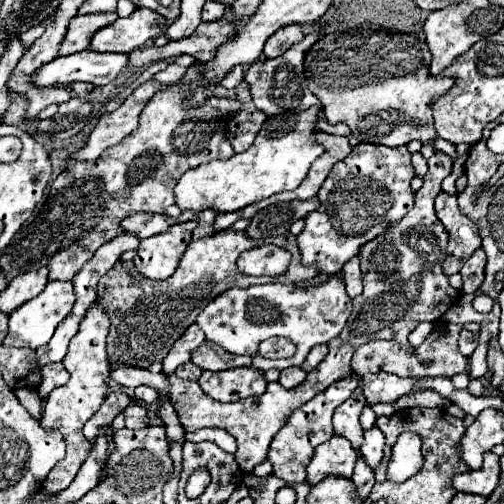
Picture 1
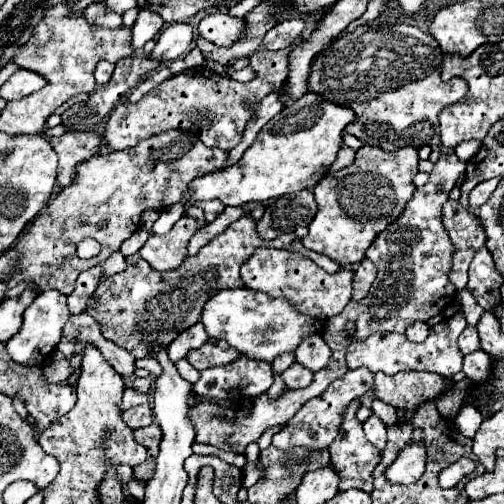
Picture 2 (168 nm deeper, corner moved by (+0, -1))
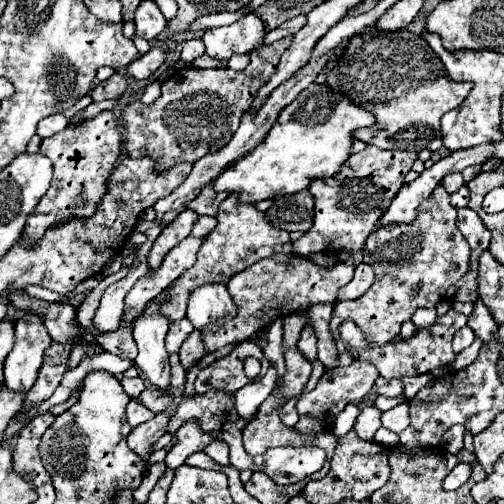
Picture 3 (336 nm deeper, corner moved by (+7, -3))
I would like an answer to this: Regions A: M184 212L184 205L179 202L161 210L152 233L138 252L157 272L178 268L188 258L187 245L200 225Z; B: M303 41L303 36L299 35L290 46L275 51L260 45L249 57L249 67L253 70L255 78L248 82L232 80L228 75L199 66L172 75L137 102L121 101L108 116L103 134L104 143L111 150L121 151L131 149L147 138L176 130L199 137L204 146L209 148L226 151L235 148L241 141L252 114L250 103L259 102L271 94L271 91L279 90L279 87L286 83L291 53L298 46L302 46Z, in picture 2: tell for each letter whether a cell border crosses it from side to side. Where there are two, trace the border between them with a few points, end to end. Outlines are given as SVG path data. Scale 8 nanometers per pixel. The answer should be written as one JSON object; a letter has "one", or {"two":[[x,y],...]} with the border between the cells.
{"A":{"two":[[183,214],[165,233],[152,233]]},"B":"one"}

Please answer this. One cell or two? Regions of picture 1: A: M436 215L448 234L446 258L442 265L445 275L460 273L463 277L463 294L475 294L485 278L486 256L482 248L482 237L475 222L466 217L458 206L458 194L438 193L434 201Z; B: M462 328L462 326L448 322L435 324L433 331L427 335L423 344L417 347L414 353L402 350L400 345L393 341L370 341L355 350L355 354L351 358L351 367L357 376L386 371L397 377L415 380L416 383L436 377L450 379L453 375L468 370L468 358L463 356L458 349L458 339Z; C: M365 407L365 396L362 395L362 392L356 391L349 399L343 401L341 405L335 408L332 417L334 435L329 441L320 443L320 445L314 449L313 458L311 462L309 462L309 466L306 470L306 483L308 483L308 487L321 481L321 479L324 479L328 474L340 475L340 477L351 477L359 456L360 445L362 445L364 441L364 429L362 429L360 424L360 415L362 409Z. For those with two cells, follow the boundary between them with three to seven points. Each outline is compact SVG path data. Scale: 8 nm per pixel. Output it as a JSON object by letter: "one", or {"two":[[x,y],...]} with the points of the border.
{"A":{"two":[[481,248],[477,248],[466,259],[459,269],[460,272]]},"B":"one","C":{"two":[[334,434],[337,433],[344,436],[358,453]]}}

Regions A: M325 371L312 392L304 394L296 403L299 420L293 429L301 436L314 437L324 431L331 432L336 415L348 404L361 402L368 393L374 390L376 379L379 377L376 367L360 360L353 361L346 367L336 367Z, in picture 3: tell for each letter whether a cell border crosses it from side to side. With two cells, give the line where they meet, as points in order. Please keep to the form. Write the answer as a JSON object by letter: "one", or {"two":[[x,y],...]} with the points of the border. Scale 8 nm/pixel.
{"A":"one"}

